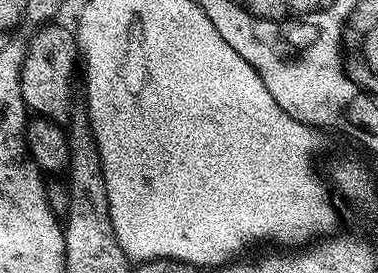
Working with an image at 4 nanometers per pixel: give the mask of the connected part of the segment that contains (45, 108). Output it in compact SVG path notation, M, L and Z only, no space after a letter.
M48 23L43 26L42 32L36 31L29 43L28 49L24 53L24 63L20 66L20 86L24 96L25 106L33 114L44 117L51 117L53 120L63 122L69 116L73 108L72 102L72 76L76 73L76 55L78 59L78 46L76 44L76 35L71 28L63 29L57 23Z

